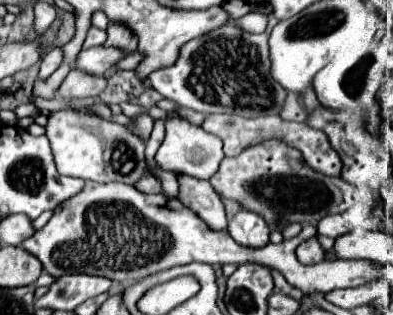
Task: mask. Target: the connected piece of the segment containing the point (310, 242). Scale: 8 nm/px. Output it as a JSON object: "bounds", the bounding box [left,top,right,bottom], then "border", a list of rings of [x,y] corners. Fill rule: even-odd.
{"bounds":[295,237,325,265],"border":[[[315,237],[303,241],[303,243],[295,249],[295,253],[297,253],[297,259],[299,259],[301,263],[307,263],[307,265],[319,263],[319,261],[325,259],[325,249],[319,245],[319,241],[317,241]]]}

